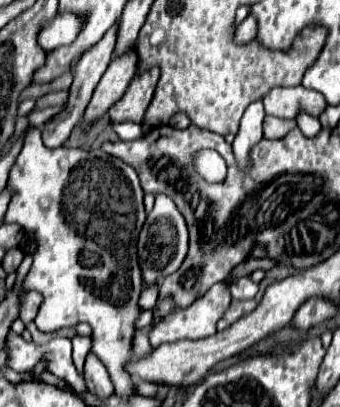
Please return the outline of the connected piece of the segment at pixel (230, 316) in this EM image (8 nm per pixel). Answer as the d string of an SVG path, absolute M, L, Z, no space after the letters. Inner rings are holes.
M233 299L231 305L229 305L229 309L225 311L225 315L219 319L219 323L217 323L217 331L223 331L225 327L229 327L231 323L235 323L235 321L241 319L243 315L251 313L255 307L257 307L257 301L255 301L255 299L245 299L245 301L237 301L237 299Z

